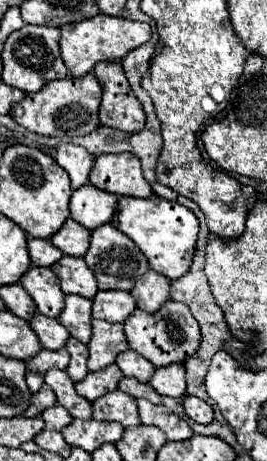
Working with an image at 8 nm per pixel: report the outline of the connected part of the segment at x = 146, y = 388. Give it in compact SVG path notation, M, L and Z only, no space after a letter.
M125 377L121 383L119 383L119 389L125 391L127 395L131 395L133 399L149 399L151 403L161 403L161 395L147 383L139 383L137 379L133 377Z

